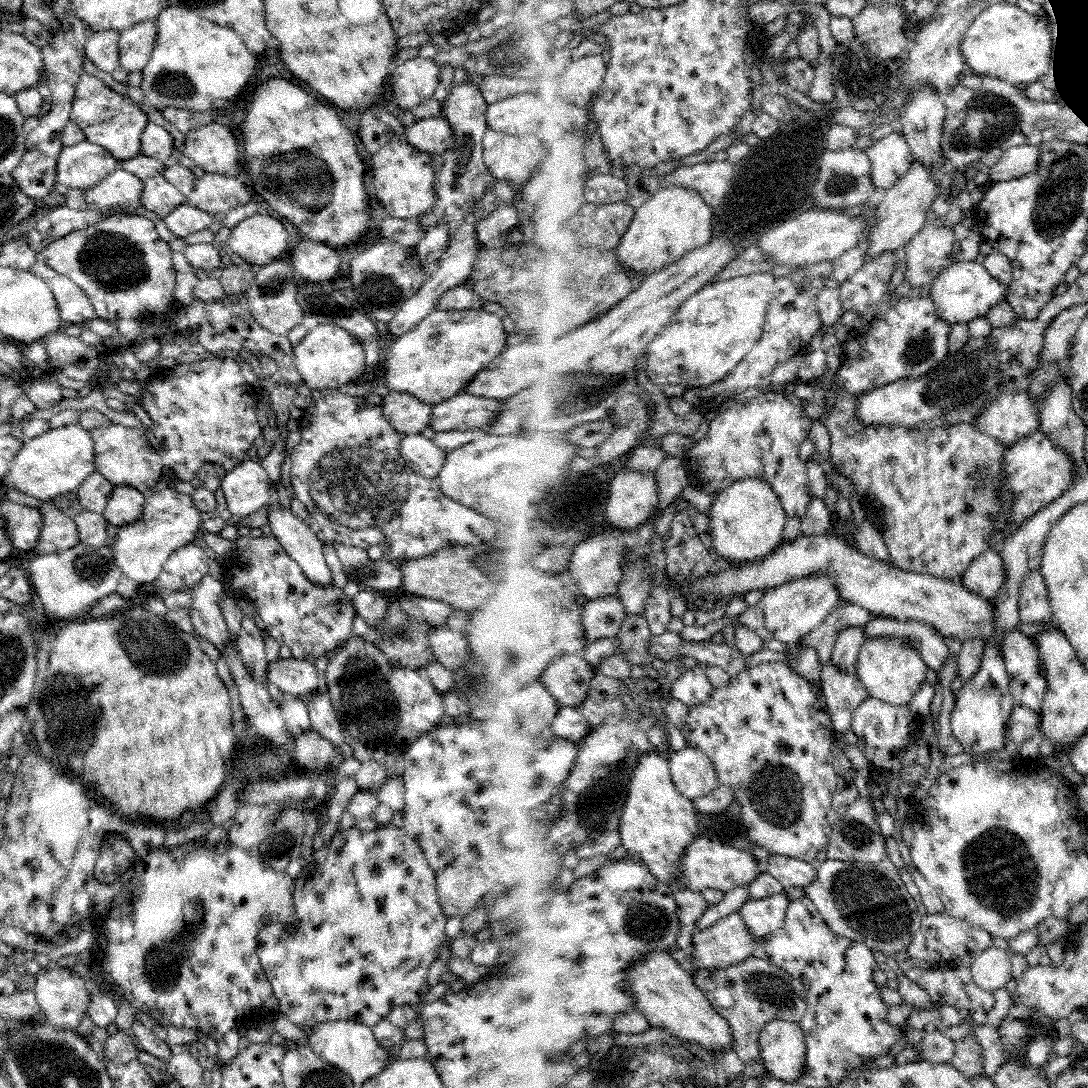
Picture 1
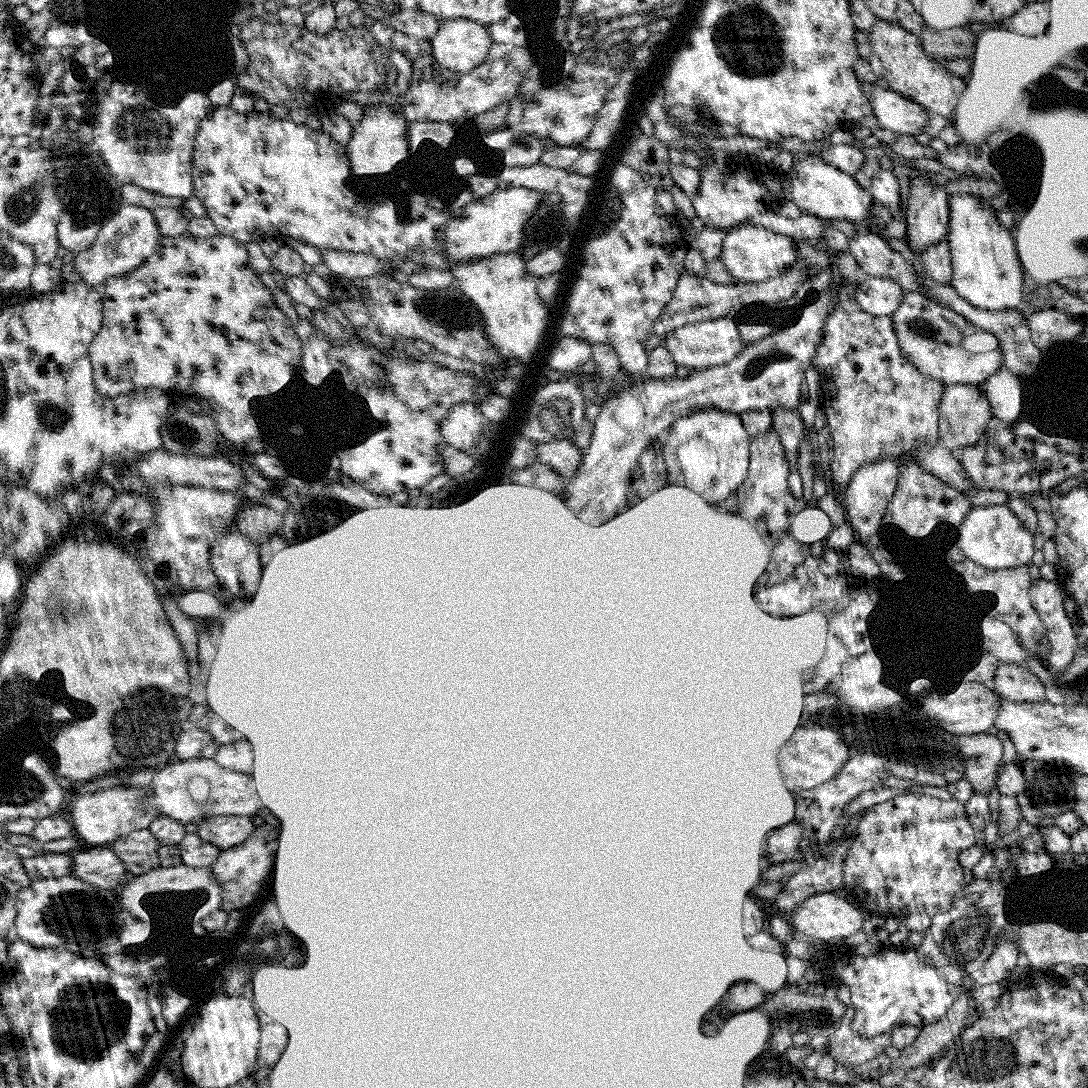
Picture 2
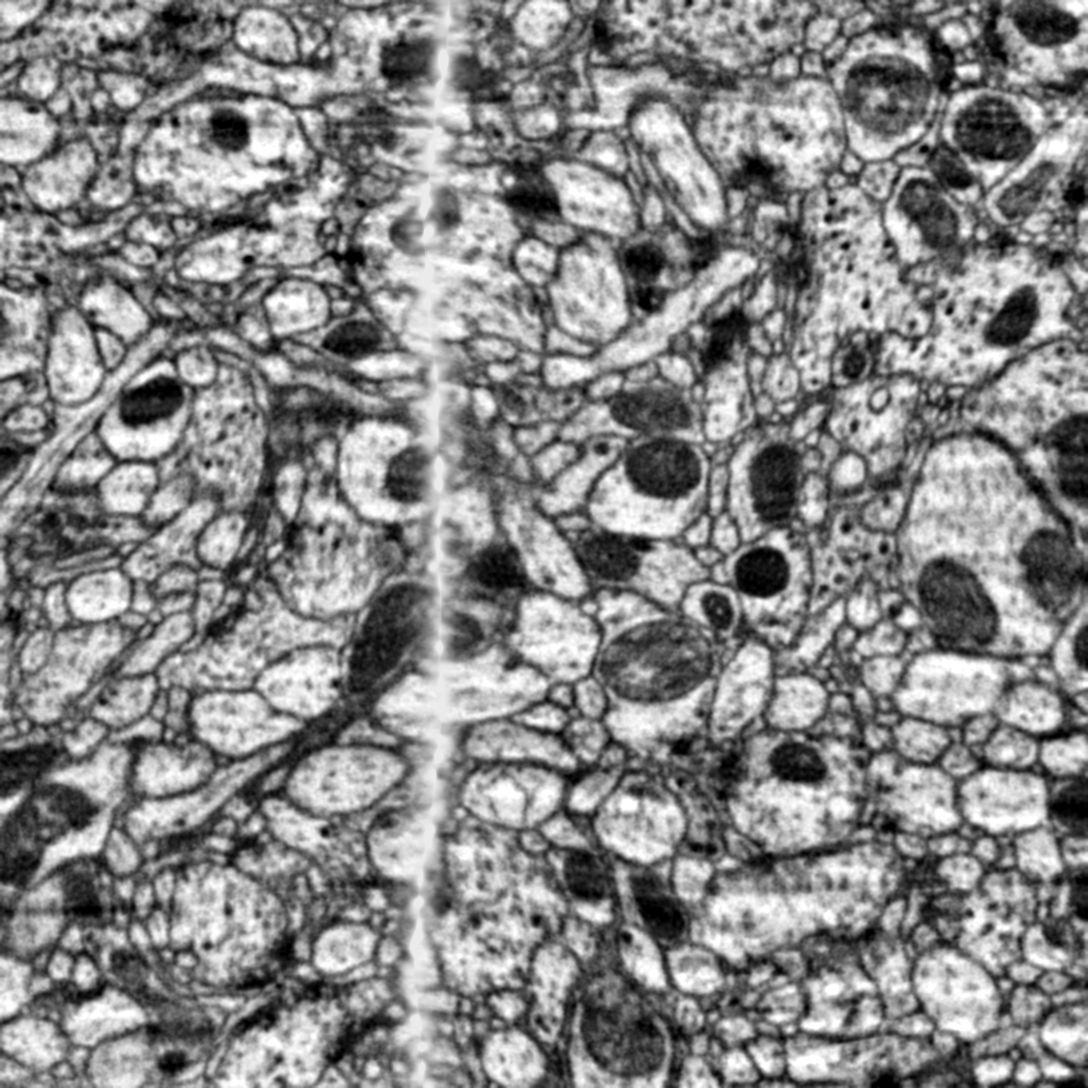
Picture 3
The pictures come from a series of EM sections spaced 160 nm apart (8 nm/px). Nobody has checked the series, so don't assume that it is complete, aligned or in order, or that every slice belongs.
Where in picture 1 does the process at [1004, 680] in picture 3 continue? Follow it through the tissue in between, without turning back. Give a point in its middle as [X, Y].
[169, 520]

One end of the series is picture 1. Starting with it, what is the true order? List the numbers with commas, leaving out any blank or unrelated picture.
1, 2, 3

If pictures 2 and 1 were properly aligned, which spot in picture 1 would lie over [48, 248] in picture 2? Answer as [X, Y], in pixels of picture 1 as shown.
[258, 1061]

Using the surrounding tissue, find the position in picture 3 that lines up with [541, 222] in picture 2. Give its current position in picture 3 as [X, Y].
[516, 190]

